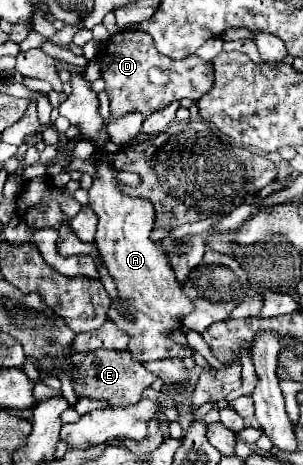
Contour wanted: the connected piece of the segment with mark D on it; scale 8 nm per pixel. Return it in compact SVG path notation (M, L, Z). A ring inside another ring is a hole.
M123 30L111 36L99 48L101 76L105 80L105 92L111 100L111 114L123 116L131 110L149 116L157 108L171 104L173 100L199 100L213 88L213 64L203 62L199 56L187 56L183 60L171 60L157 52L151 36L145 32Z

